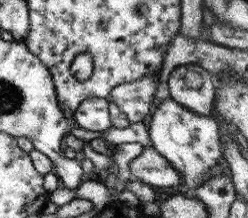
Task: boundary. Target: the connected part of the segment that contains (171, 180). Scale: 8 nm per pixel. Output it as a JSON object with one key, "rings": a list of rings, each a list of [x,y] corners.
{"rings":[[[152,146],[143,147],[138,157],[130,161],[128,175],[131,179],[156,187],[172,187],[181,183],[182,179],[164,156]]]}

